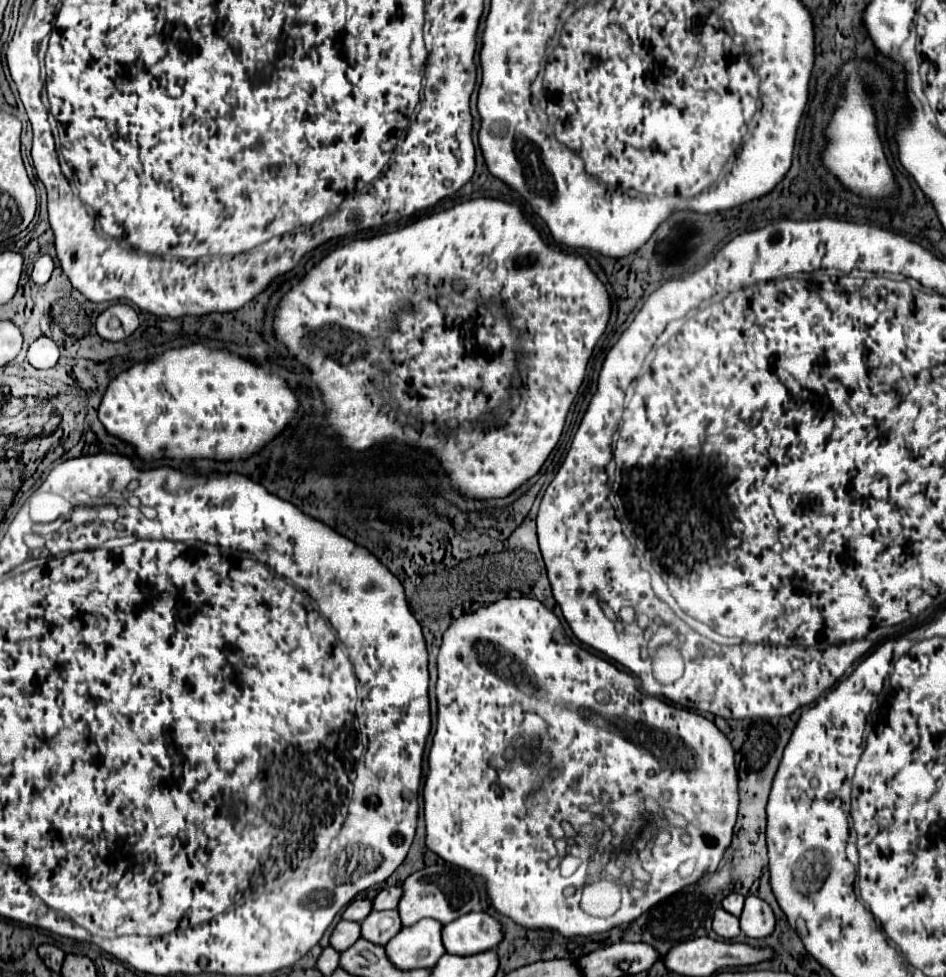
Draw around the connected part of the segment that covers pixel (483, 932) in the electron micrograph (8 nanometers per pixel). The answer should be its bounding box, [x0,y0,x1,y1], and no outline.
[443,911,503,955]

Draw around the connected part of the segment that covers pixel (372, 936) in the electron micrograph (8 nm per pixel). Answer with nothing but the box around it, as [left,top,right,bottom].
[361,911,401,945]

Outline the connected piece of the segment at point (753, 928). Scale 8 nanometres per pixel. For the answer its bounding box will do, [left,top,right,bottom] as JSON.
[741,895,775,939]

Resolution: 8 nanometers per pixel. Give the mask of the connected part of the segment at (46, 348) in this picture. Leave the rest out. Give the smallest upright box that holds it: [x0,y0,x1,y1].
[27,337,59,369]

